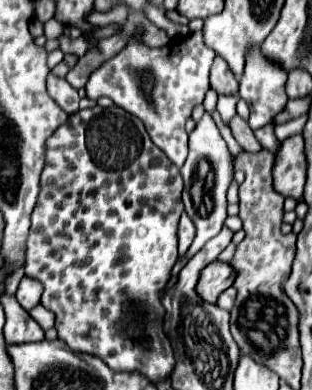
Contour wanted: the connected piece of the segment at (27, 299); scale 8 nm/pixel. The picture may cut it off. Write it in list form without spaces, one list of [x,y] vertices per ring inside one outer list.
[[[23,277],[21,283],[19,283],[19,289],[17,289],[17,301],[19,305],[25,309],[25,311],[31,311],[35,305],[41,303],[41,291],[43,287],[39,285],[39,281],[33,281],[29,277]]]

